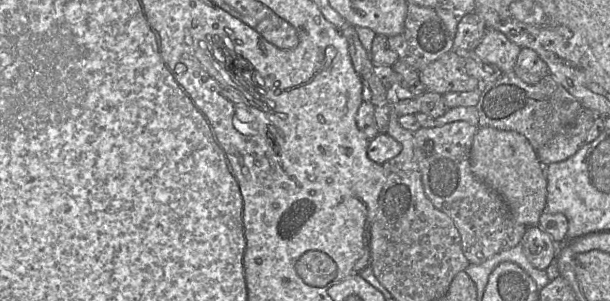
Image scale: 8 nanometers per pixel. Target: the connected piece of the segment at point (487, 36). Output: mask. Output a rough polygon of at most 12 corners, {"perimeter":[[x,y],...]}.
{"perimeter":[[488,28],[473,55],[513,71],[521,49]]}

